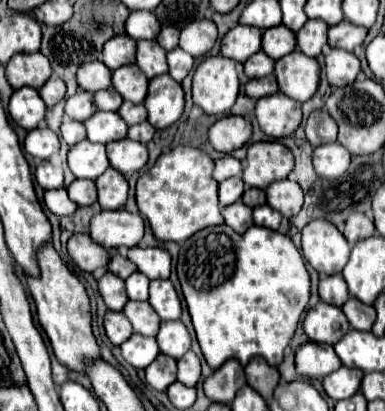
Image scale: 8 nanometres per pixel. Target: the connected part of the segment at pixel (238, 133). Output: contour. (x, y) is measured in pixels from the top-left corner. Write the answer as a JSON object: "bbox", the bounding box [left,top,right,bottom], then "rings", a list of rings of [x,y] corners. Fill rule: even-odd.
{"bbox":[209,115,251,153],"rings":[[[227,115],[209,127],[209,143],[215,151],[231,153],[251,139],[251,123],[237,115]]]}

